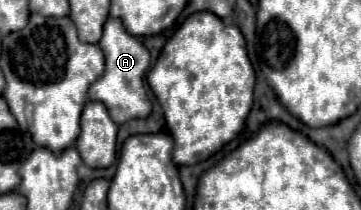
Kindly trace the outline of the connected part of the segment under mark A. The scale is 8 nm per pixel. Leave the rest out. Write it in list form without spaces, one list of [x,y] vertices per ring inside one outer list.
[[[109,17],[103,25],[103,37],[99,41],[99,47],[105,55],[105,73],[95,83],[91,83],[89,99],[105,103],[115,123],[125,123],[133,117],[147,117],[151,113],[151,103],[145,91],[145,73],[149,69],[151,59],[145,45],[125,31],[121,19]]]

